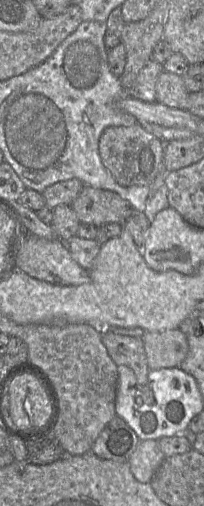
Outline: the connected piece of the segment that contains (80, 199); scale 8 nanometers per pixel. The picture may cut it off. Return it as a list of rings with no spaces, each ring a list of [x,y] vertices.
[[[85,186],[71,206],[81,223],[98,227],[107,223],[123,223],[132,209],[131,204],[118,193],[91,186]]]

